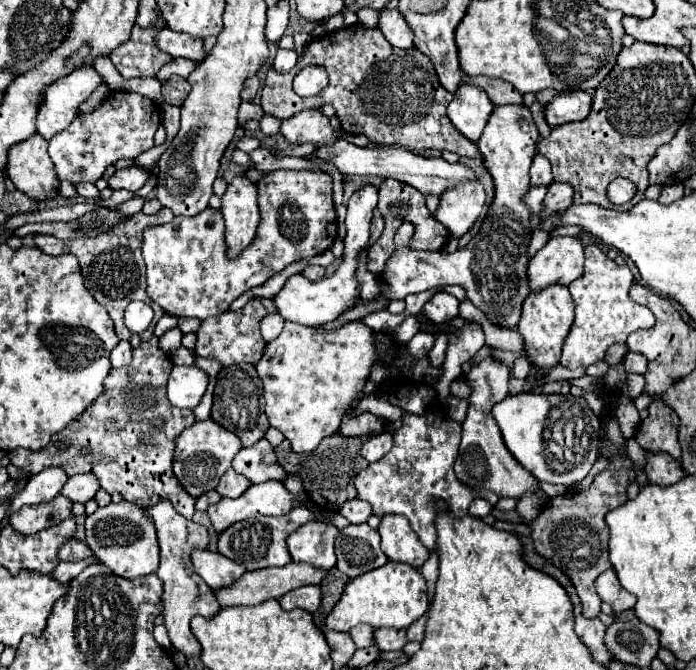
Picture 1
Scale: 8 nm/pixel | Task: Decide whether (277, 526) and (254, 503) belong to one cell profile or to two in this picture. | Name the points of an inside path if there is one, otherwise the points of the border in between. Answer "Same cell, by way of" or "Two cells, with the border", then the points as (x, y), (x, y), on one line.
Two cells, with the border (220, 534), (226, 531), (227, 527), (235, 523), (248, 520), (254, 521), (258, 516), (288, 515), (300, 504)

